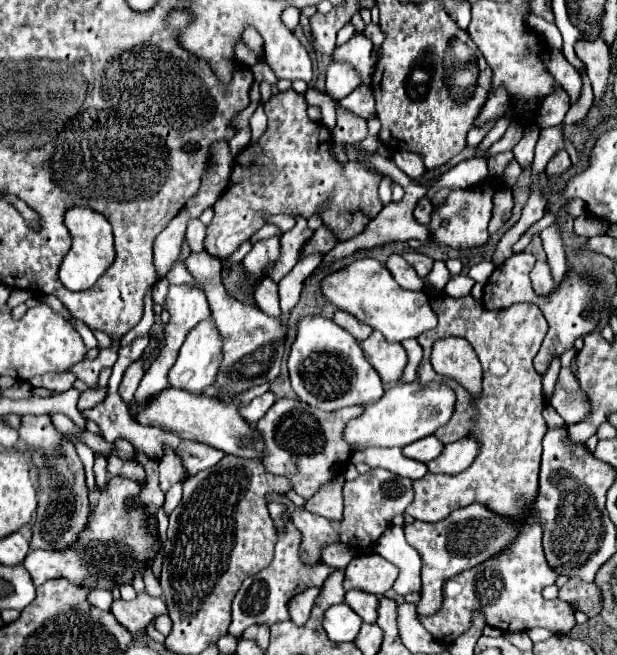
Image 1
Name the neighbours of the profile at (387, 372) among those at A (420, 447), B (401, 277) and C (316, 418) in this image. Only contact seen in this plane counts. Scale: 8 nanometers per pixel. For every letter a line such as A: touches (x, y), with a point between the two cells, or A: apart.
A: apart
B: apart
C: apart

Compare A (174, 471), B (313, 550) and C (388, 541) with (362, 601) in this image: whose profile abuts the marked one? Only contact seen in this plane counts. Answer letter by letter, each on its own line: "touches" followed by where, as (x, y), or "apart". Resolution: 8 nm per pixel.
A: apart
B: apart
C: apart

